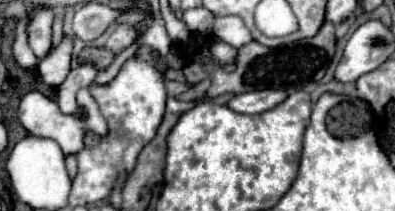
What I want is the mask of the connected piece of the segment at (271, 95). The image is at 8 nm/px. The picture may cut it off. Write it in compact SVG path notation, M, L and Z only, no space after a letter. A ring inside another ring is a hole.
M263 89L263 91L249 91L249 93L241 93L235 95L227 107L233 109L235 113L263 113L267 109L273 109L275 105L279 105L283 99L287 97L287 93L277 91L277 89Z

